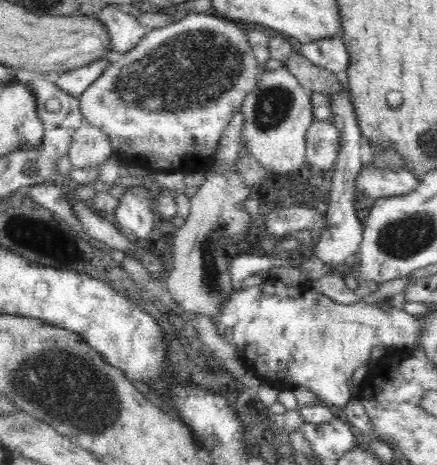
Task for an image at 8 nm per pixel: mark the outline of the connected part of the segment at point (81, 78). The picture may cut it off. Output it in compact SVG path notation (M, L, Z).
M104 59L72 69L72 71L59 74L54 82L62 91L79 96L102 75L102 72L110 66L111 62L112 59Z

